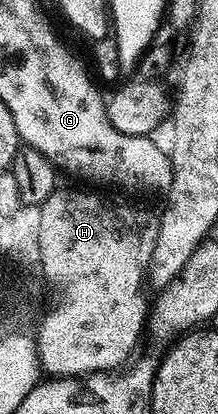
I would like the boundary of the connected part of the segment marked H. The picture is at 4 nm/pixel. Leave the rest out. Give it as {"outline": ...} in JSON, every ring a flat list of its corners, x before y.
{"outline":[[55,189,51,193,51,197,47,197,47,201,43,201,40,204,45,209,45,212,41,219,41,245,42,245,42,250,44,251,45,262,43,262,39,266,39,271,40,273,42,272,43,274,45,274,46,277,49,278,50,281,53,282,54,285,57,286,59,290,61,290,61,296,58,297,57,304,54,305,53,311,49,309,44,312,44,319,42,321,41,328,38,331,37,352,39,353,39,357,41,358,41,369,42,372,44,372,44,374,49,377,84,377,86,375,95,375,98,373,109,373,112,372,114,369,120,368,122,365,128,364,130,362,129,354,131,354,132,351,136,349,137,342,140,341,141,335,143,339,143,332,146,330,147,327,147,299,145,303,145,297,141,293,141,289,143,289,143,284,145,283,143,278,141,278,141,267,144,267,145,269,145,259,151,258,152,251,156,247,156,235,157,235,157,228,159,223,158,220,155,218,155,215,153,217,152,213,149,211,140,211,139,208,128,207,128,205,125,203,112,203,111,200,100,199,99,196,92,195,92,193,89,191,61,191,61,190,62,189]]}

